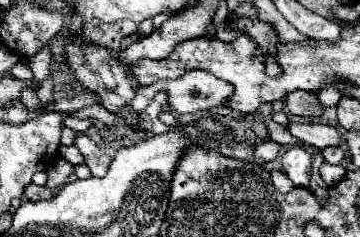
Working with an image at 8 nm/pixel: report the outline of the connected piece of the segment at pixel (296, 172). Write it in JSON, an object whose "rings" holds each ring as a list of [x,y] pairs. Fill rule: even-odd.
{"rings":[[[292,146],[282,154],[282,168],[294,186],[308,188],[312,174],[312,156],[302,146]]]}

